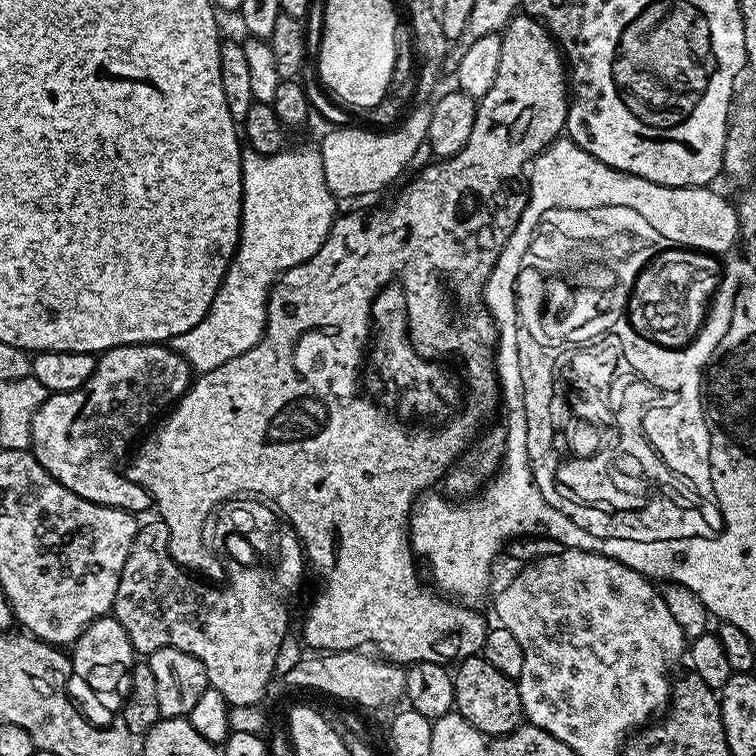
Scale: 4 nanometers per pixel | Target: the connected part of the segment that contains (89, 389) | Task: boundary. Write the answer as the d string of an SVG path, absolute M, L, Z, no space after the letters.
M163 343L124 344L120 348L111 348L97 359L94 374L90 374L90 378L86 378L78 390L51 393L46 402L42 402L32 419L30 451L36 461L66 490L74 490L74 494L95 504L141 514L147 508L151 509L154 501L145 488L128 479L122 471L122 461L133 447L132 439L136 435L139 437L156 415L159 417L165 409L182 399L188 393L193 379L192 367L172 347Z

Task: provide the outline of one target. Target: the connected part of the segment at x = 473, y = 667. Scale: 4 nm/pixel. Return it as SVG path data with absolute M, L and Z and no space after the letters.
M483 654L467 656L459 661L454 668L452 685L456 699L455 711L486 738L510 734L525 719L519 683L502 674L502 670L490 666Z

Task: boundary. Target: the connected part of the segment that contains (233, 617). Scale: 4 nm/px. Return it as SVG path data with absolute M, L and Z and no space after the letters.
M233 498L219 509L219 516L220 521L216 524L221 540L219 551L226 557L229 569L240 568L233 574L232 585L225 592L219 592L216 589L219 587L211 583L201 582L195 575L189 574L174 562L168 549L168 527L164 525L163 520L153 518L149 524L141 523L137 527L136 537L130 546L130 554L126 558L126 566L122 566L122 578L118 582L118 594L114 598L111 615L116 617L122 630L126 630L132 649L141 657L147 658L163 648L182 650L198 658L198 662L206 666L209 685L221 692L222 698L229 706L250 708L259 705L261 703L259 700L267 694L268 683L277 675L275 662L278 650L281 649L283 640L290 636L287 606L278 597L268 593L263 574L258 569L252 568L256 564L252 544L256 548L273 547L274 537L278 532L278 527L276 528L278 516L260 498Z

